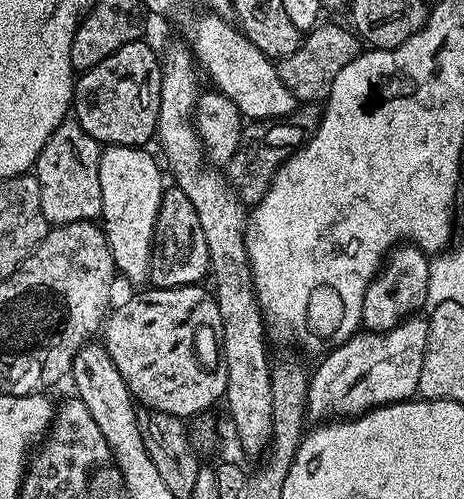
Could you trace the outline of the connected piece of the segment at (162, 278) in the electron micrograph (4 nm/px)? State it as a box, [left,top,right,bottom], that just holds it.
[151,186,209,288]

